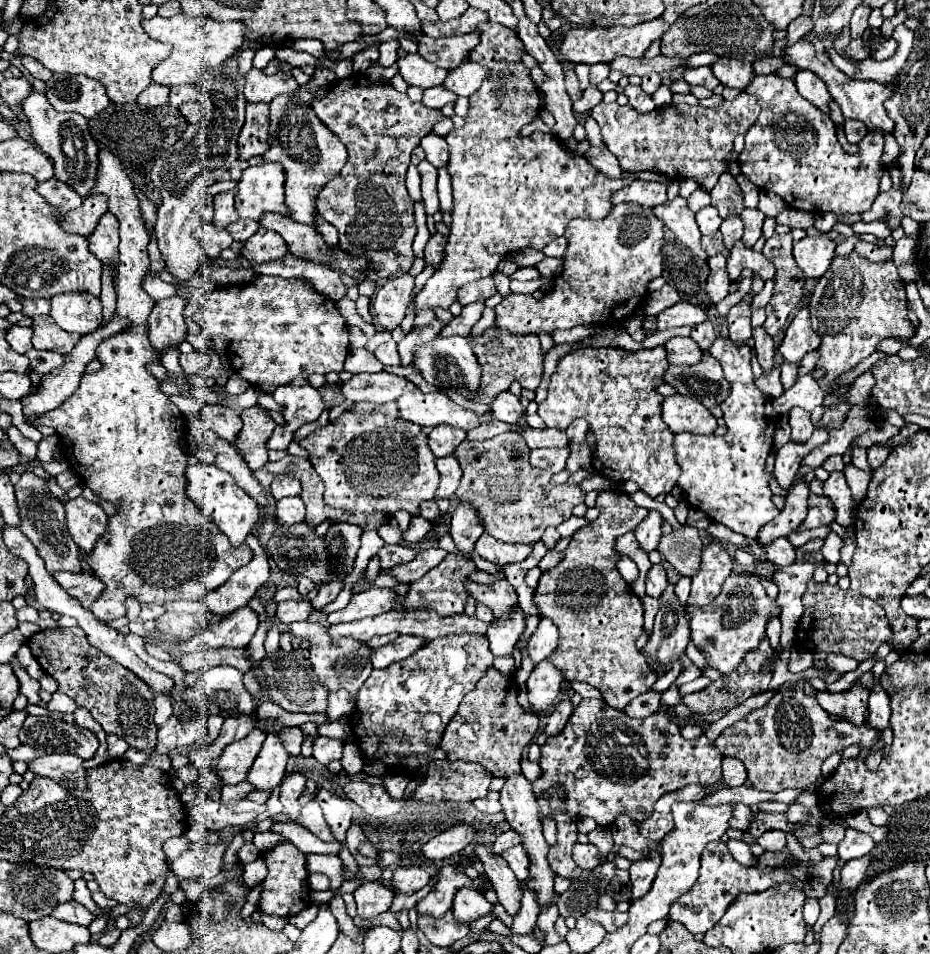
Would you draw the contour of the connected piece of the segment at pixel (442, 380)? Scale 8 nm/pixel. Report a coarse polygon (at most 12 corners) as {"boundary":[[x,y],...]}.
{"boundary":[[485,308],[467,338],[421,344],[413,364],[423,380],[453,392],[477,392],[481,366],[473,338],[495,326]]}

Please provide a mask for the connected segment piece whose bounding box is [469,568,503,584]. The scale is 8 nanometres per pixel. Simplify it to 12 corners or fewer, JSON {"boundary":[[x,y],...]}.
{"boundary":[[503,568],[499,574],[471,572],[471,580],[479,584],[491,584],[497,578],[503,578]]}

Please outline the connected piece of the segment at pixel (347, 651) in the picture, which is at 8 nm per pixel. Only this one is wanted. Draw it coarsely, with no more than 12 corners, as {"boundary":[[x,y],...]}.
{"boundary":[[288,624],[311,644],[311,666],[329,693],[356,699],[369,678],[373,648],[333,640],[325,626]]}

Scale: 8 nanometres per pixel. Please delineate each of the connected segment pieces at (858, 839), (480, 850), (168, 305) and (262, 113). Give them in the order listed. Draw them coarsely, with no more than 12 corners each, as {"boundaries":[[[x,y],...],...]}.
{"boundaries":[[[847,828],[839,842],[839,862],[831,885],[837,887],[841,868],[869,854],[875,842],[869,834]],[[479,844],[487,880],[509,916],[521,910],[521,886],[507,862]],[[185,300],[155,304],[147,334],[159,354],[185,340]],[[247,104],[237,158],[269,148],[269,106]]]}

